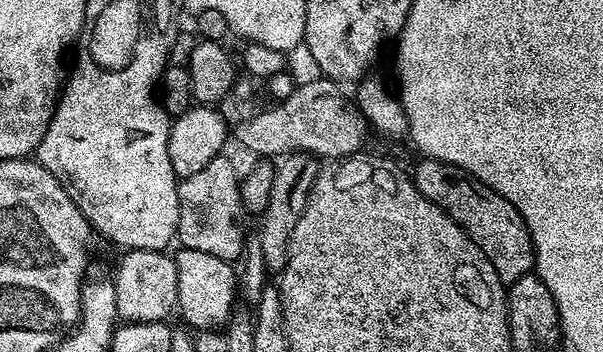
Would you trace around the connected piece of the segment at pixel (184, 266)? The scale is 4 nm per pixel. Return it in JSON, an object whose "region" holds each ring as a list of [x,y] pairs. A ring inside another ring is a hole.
{"region":[[[183,247],[173,255],[177,267],[177,311],[196,332],[226,328],[237,304],[237,271],[228,260]]]}

